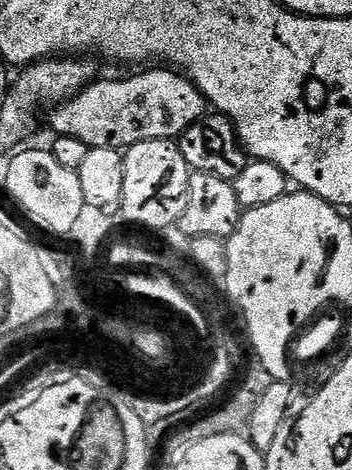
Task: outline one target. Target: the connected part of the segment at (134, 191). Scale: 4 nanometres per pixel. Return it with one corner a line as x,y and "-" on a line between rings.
151,140
138,142
124,152
125,172
122,174
122,206
121,217
125,216
132,224
140,228
168,228
179,225
182,210
186,210
188,187
192,177
192,169
188,167
186,158
182,158
182,150
176,140

